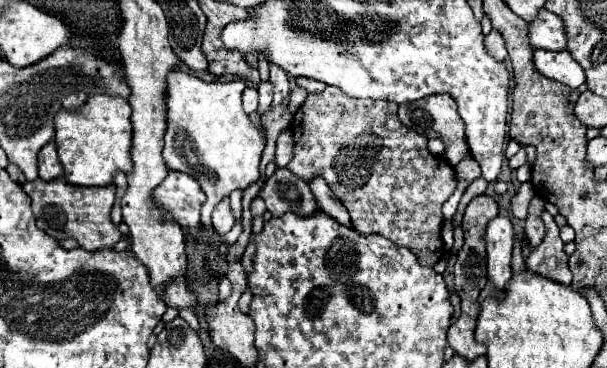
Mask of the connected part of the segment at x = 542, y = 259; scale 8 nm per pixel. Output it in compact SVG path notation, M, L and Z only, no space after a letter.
M547 224L545 240L531 250L527 258L527 268L559 284L571 284L571 270L567 266L567 256L563 252L557 224Z

